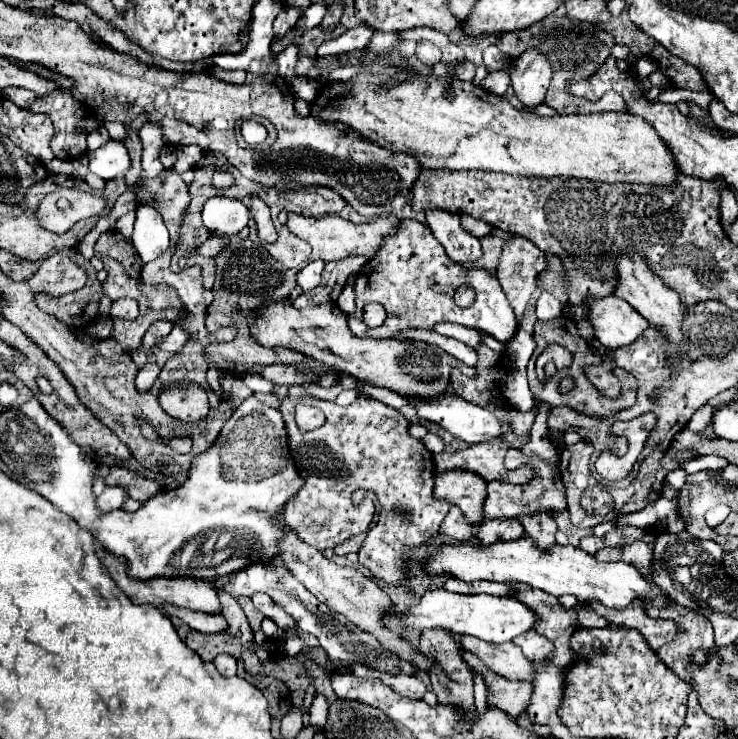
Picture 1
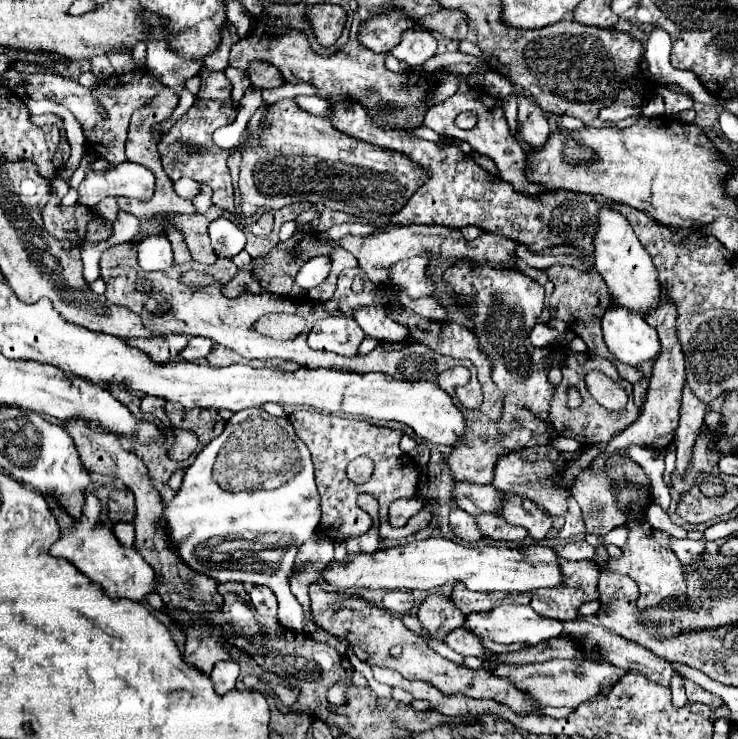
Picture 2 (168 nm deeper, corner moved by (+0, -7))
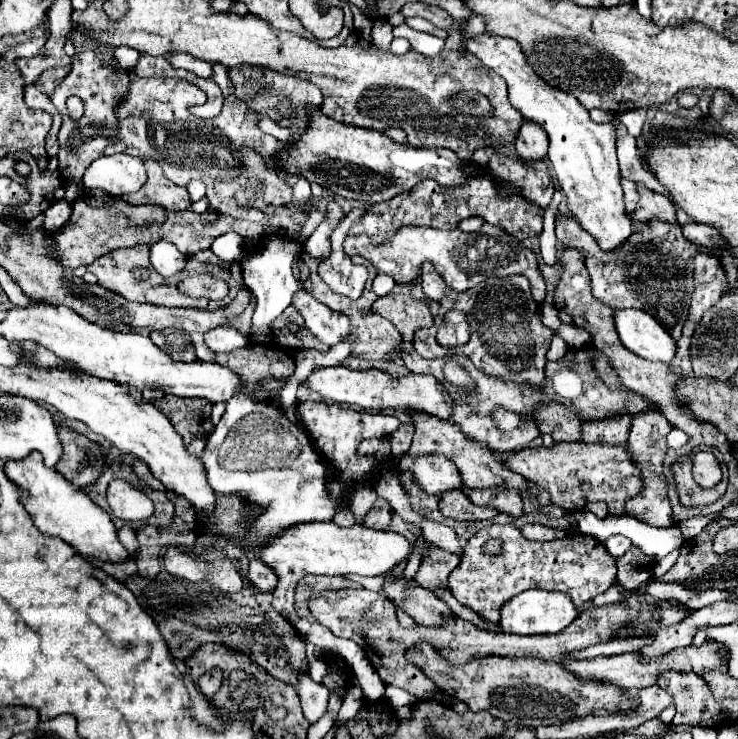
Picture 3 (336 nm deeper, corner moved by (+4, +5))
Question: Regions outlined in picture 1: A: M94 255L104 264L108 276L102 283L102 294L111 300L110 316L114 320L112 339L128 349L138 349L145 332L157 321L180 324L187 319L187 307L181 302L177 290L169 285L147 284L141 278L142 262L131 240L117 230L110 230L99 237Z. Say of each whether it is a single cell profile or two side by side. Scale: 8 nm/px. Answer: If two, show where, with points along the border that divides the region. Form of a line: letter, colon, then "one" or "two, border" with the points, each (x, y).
A: two, border (111, 302), (121, 297), (131, 297), (137, 302), (136, 317), (113, 319)

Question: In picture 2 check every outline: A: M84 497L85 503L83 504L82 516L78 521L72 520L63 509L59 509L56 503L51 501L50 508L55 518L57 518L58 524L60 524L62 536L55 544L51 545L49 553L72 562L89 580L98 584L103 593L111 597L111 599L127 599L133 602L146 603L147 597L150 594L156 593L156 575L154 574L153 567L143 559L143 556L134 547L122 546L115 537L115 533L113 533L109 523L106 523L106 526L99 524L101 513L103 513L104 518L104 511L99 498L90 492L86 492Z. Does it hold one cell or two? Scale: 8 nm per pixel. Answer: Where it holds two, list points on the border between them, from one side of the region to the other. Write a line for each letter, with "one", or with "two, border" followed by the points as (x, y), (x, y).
A: one

